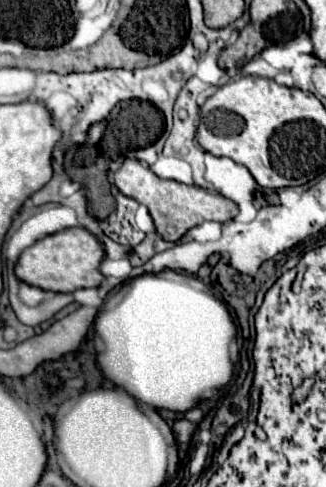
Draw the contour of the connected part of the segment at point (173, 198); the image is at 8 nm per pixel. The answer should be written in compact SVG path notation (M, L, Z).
M125 159L121 169L115 173L115 185L123 195L133 197L135 201L139 201L141 205L149 209L155 221L157 233L165 241L179 241L189 229L201 225L203 221L217 221L217 223L231 221L239 211L231 199L223 199L223 195L203 191L197 185L185 185L179 181L161 179L137 159Z

